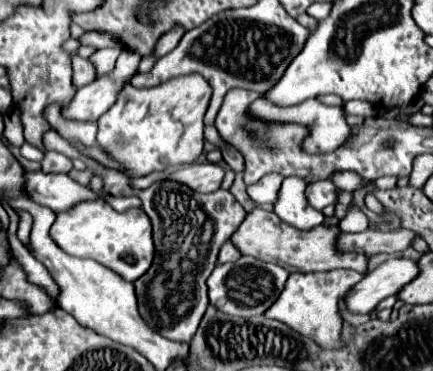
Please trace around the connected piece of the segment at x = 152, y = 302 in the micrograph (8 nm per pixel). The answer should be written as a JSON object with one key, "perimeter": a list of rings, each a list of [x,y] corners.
{"perimeter":[[[48,130],[42,142],[46,152],[54,150],[68,158],[80,158],[92,174],[100,174],[100,178],[104,178],[104,190],[110,194],[136,194],[142,200],[142,210],[150,216],[154,228],[156,256],[150,270],[134,282],[140,316],[160,336],[174,342],[190,342],[208,306],[206,280],[216,266],[218,250],[238,230],[240,222],[244,220],[244,208],[228,190],[196,194],[194,190],[188,190],[188,186],[180,186],[180,182],[156,182],[156,186],[132,190],[126,174],[108,170],[106,166],[92,162],[92,158],[84,158],[84,154],[68,144],[56,130]]]}

